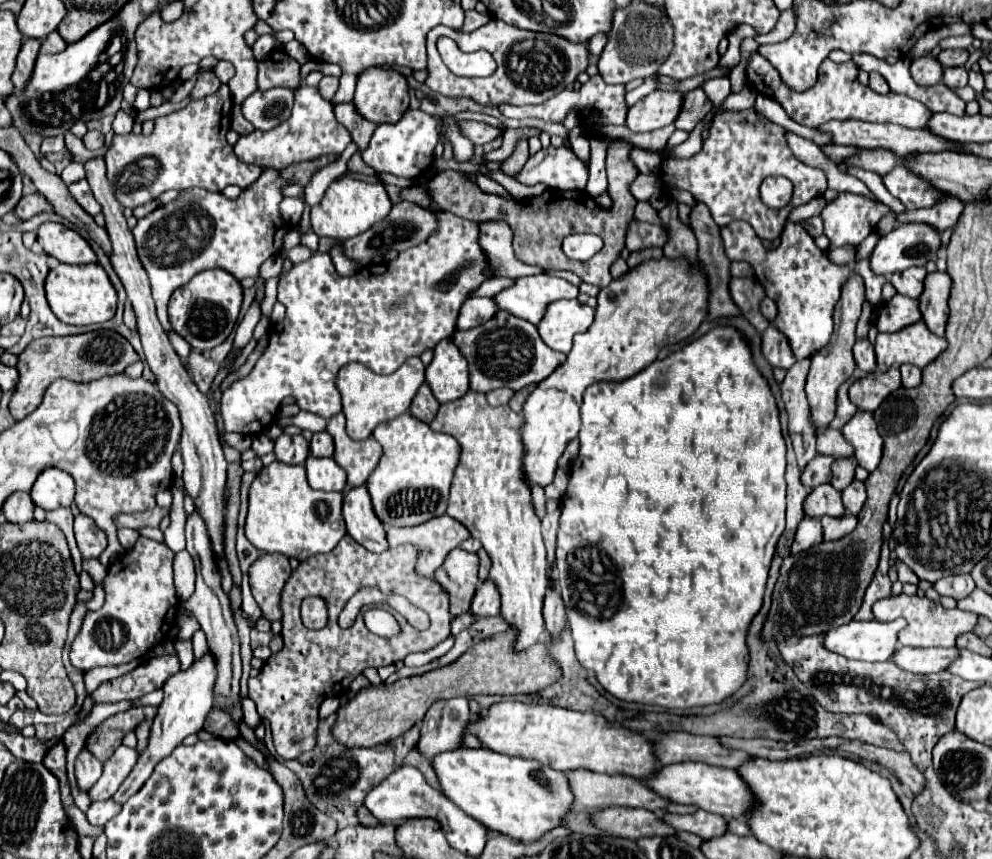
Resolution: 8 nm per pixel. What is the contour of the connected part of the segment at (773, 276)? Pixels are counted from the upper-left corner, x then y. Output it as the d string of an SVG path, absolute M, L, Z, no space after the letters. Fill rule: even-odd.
M735 220L721 228L721 238L729 260L749 262L755 268L755 278L765 286L767 296L777 302L779 314L773 326L787 334L797 360L807 358L825 346L833 332L833 308L839 300L841 284L849 278L851 268L835 266L827 254L817 248L809 232L801 228L799 222L785 224L781 244L775 250L767 250L745 220Z

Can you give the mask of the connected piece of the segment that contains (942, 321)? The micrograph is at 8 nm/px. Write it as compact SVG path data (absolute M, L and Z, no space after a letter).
M933 272L925 278L925 290L919 298L919 308L923 322L935 336L945 336L945 326L949 320L949 292L951 278L947 272Z

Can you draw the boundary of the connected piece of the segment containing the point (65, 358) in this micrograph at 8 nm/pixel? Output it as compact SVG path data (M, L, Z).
M99 330L99 332L85 332L77 336L61 336L61 338L39 338L33 340L23 354L19 356L19 382L15 386L15 392L9 402L9 412L19 422L27 414L31 414L39 404L49 388L49 384L57 378L65 378L77 384L93 382L105 376L123 374L127 366L137 362L139 356L133 350L133 346L117 332L113 330Z

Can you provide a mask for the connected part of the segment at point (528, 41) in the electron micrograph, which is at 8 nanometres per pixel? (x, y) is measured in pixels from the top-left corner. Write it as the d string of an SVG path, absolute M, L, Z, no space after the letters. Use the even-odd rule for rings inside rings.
M493 18L485 26L473 32L459 32L447 26L433 28L427 34L427 54L429 54L429 66L427 66L429 78L425 80L425 86L431 92L443 94L449 98L471 98L481 106L501 106L501 104L525 106L525 104L541 104L551 96L555 96L557 92L565 90L571 82L575 82L577 76L585 72L589 64L589 42L571 42L555 34L521 30ZM439 36L453 38L465 52L485 48L487 52L493 54L497 62L497 70L487 78L455 76L453 72L449 72L449 68L445 68L437 52Z

